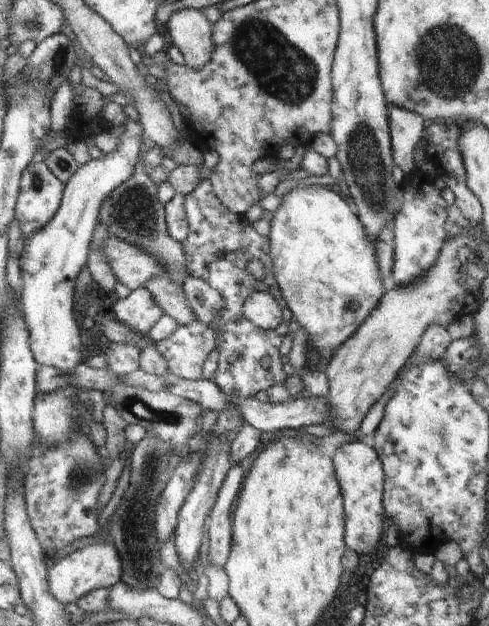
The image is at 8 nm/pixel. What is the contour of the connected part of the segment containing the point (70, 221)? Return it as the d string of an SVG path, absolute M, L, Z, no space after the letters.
M128 119L122 132L122 136L118 142L117 148L111 153L104 153L102 157L88 161L78 167L76 173L65 184L63 197L60 208L50 223L44 229L36 231L34 235L21 240L20 255L18 258L19 269L23 274L24 292L19 296L21 299L20 309L28 327L30 348L34 360L38 365L50 366L58 371L70 373L74 367L82 361L83 343L80 339L75 315L73 314L72 305L74 305L74 287L76 287L76 279L78 273L87 265L88 251L90 251L90 243L92 243L92 235L96 231L96 225L100 219L100 207L102 201L106 199L106 195L110 195L114 189L117 189L128 181L134 175L135 165L139 161L139 153L143 145L145 136L143 128L138 122Z

